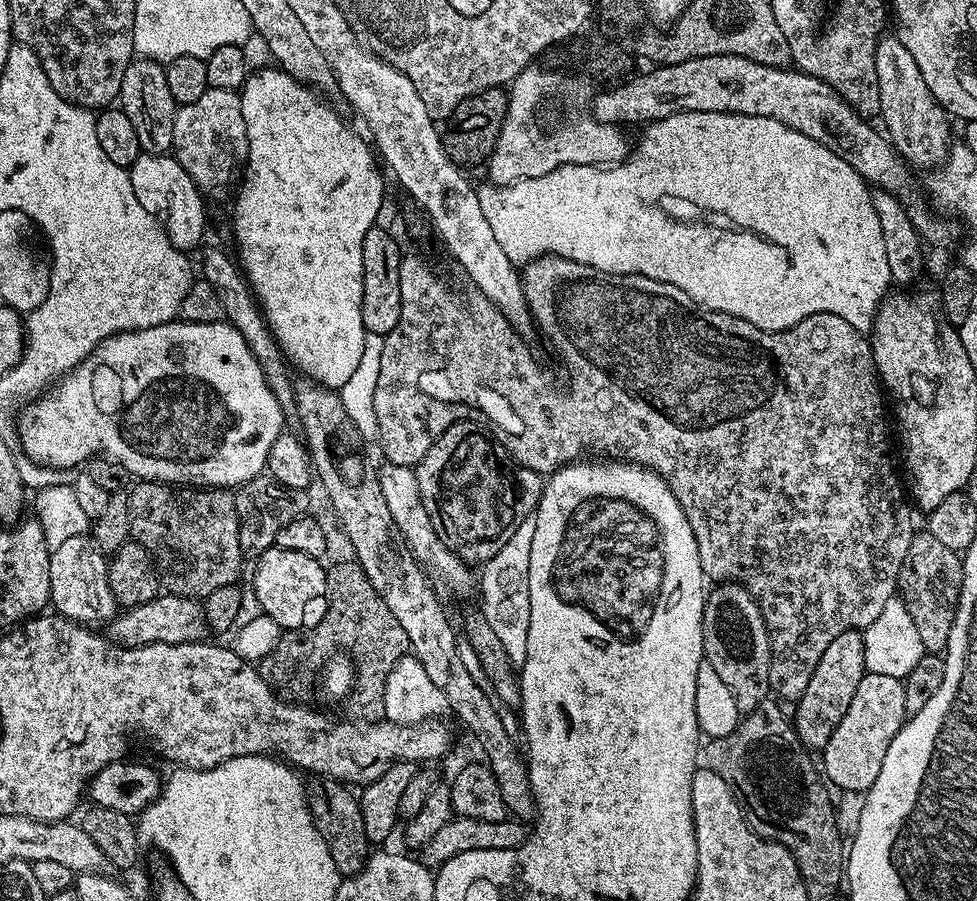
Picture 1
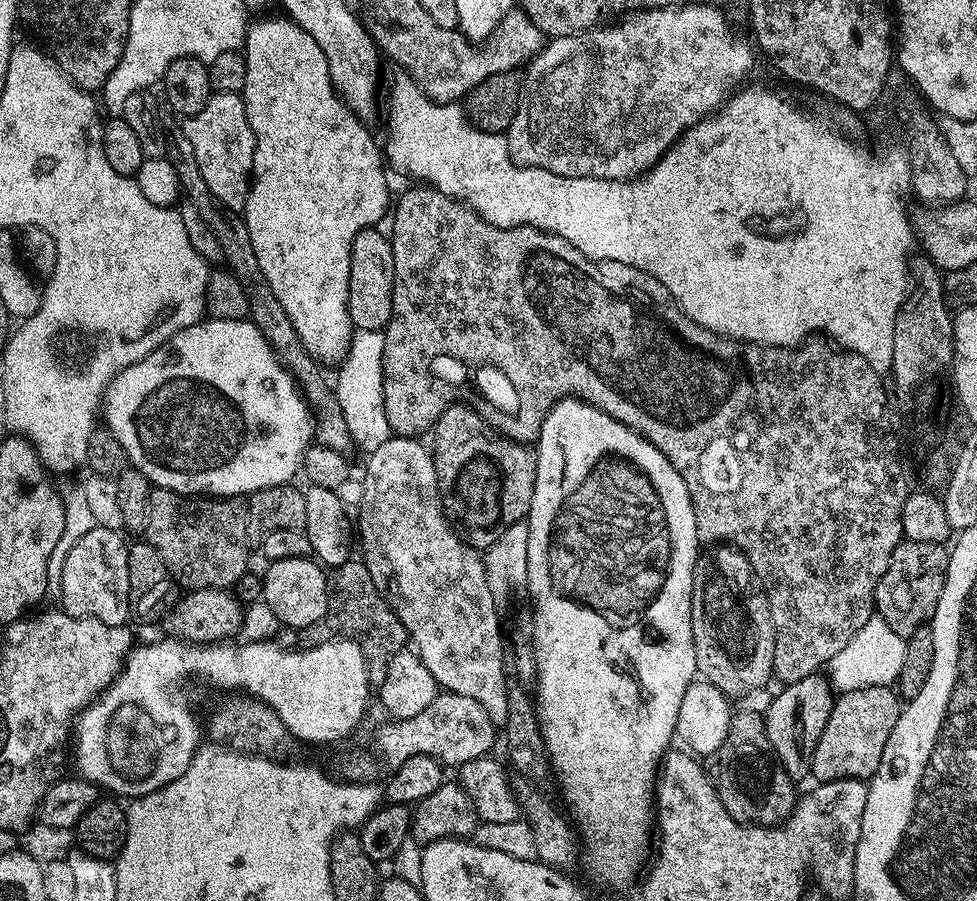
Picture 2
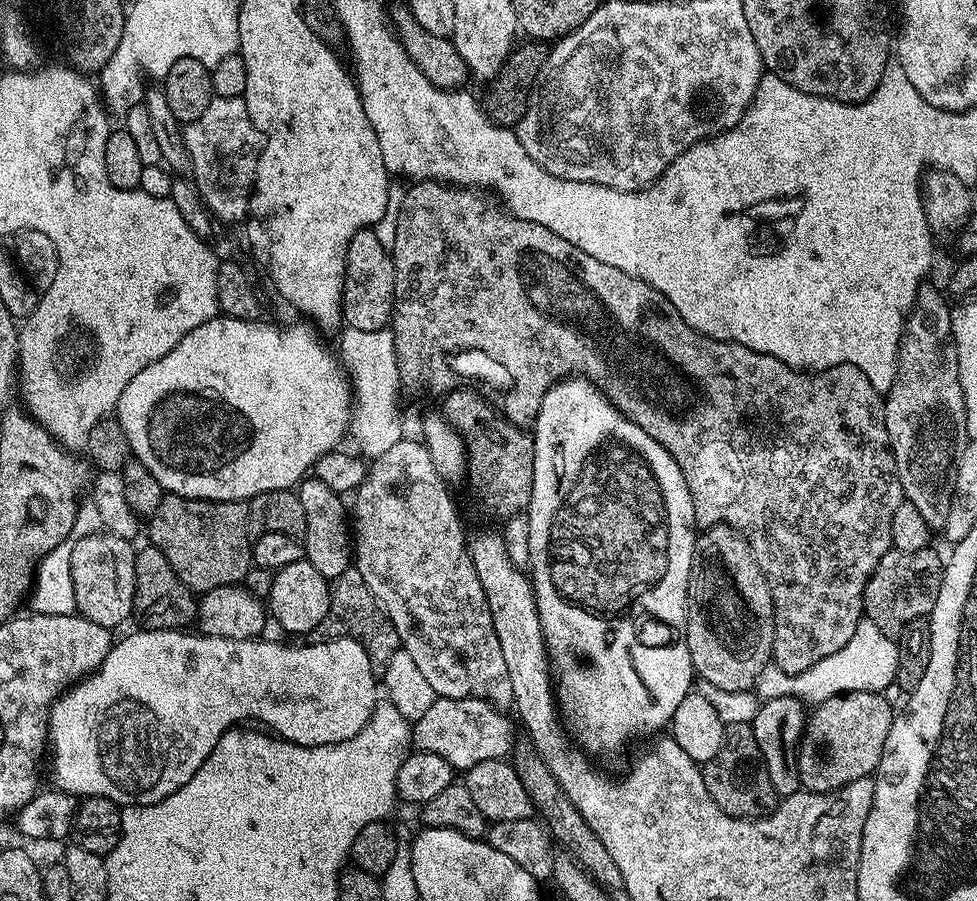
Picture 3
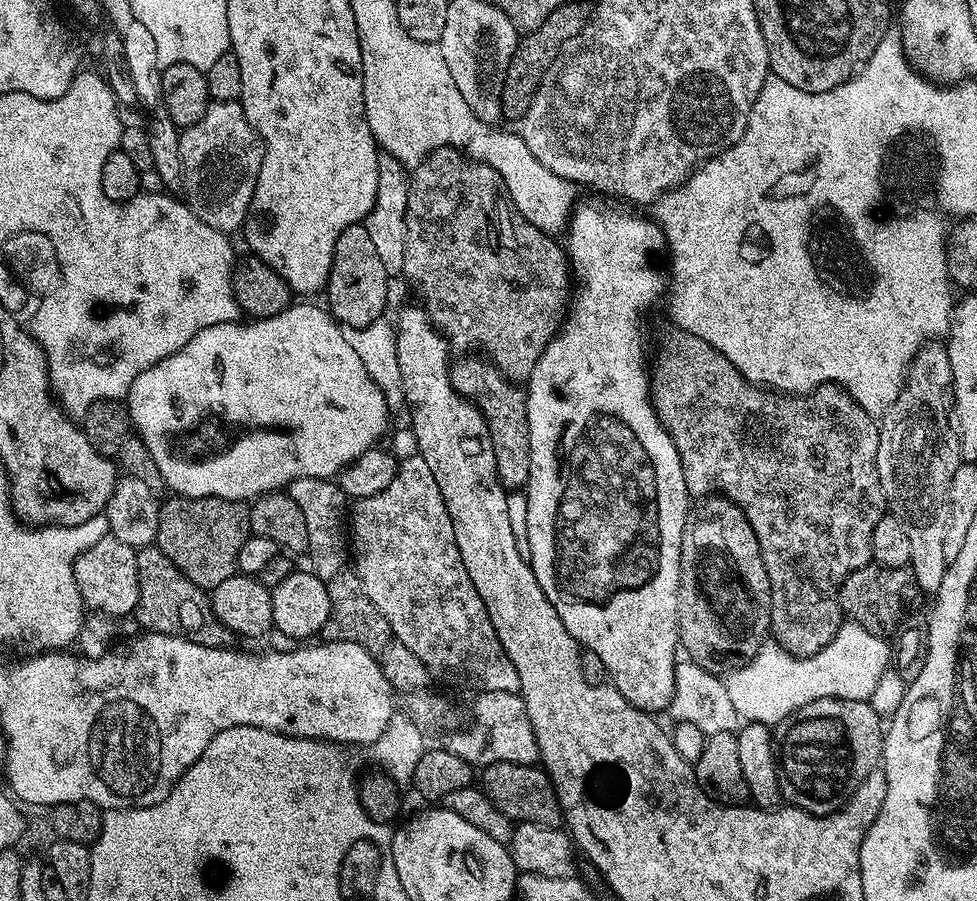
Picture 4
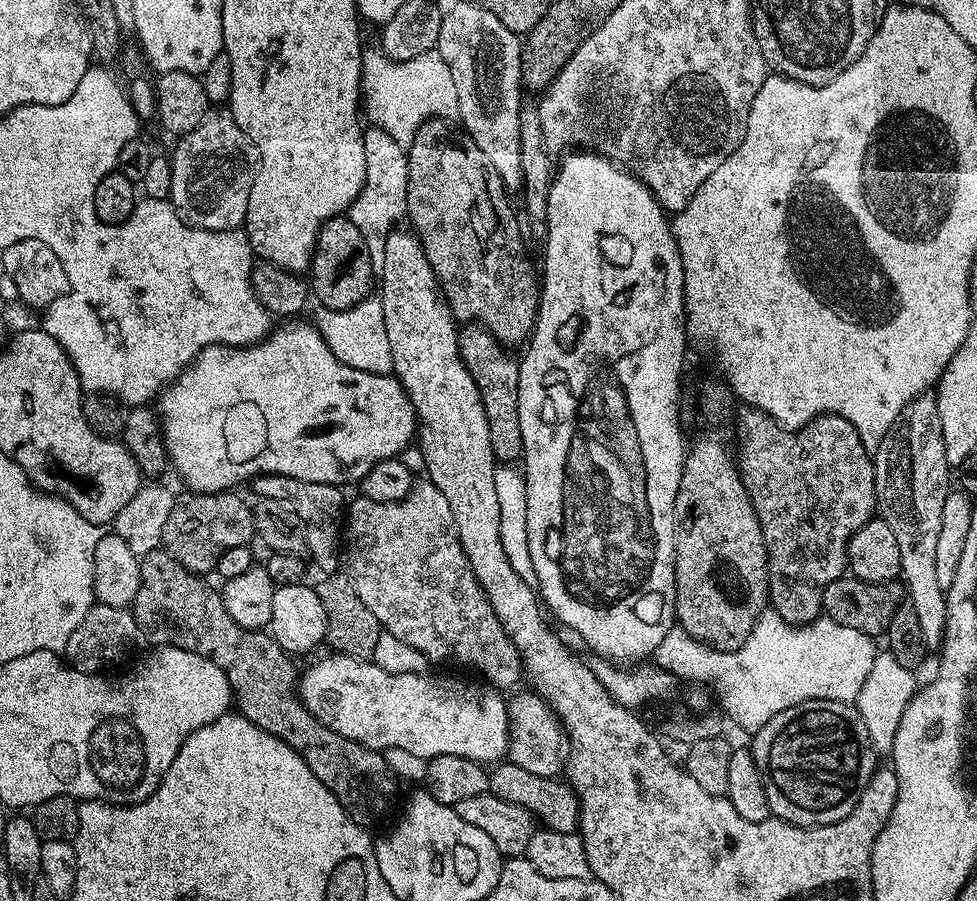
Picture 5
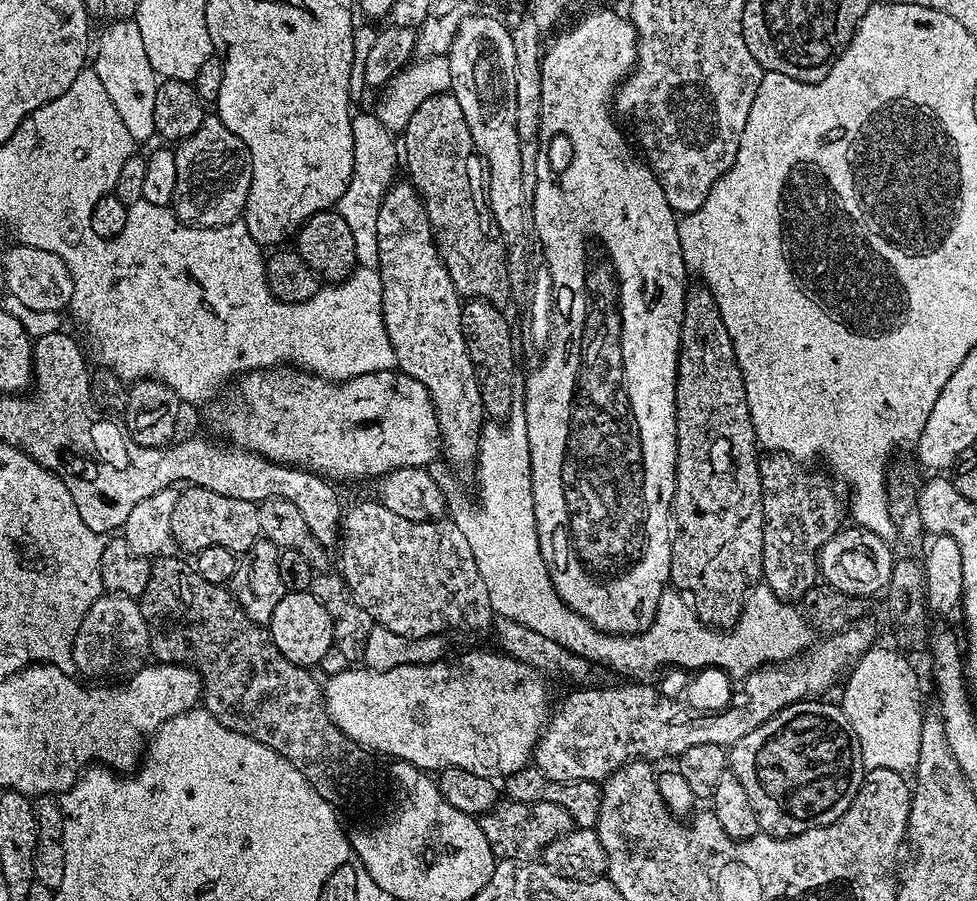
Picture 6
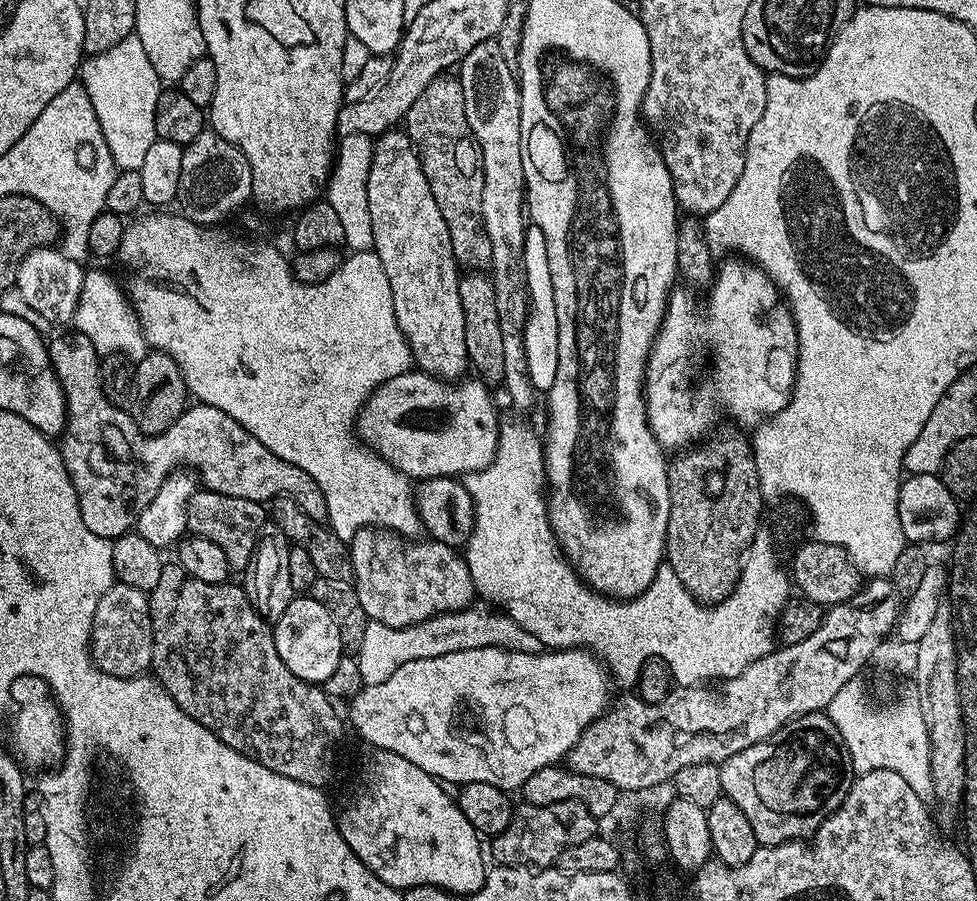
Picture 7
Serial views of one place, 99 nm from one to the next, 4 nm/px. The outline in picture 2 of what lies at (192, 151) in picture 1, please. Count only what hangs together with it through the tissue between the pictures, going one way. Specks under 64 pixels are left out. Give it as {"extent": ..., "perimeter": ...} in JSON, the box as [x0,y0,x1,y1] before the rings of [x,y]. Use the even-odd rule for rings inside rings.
{"extent":[183,92,256,209],"perimeter":[[[213,92],[206,106],[202,106],[198,114],[187,117],[183,124],[184,136],[190,138],[190,146],[194,146],[194,154],[198,158],[198,170],[202,170],[206,186],[214,190],[214,198],[222,198],[222,202],[231,208],[243,209],[256,149],[256,139],[246,118],[243,95],[239,92]]]}

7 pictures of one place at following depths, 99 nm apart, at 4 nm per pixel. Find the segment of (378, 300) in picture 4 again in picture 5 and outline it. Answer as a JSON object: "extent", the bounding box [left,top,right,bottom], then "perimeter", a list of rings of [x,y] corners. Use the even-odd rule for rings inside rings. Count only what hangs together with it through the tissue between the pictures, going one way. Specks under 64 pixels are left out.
{"extent":[310,214,374,312],"perimeter":[[[348,214],[330,218],[318,234],[310,269],[310,292],[320,299],[319,307],[330,312],[352,308],[373,295],[374,273],[369,249]]]}

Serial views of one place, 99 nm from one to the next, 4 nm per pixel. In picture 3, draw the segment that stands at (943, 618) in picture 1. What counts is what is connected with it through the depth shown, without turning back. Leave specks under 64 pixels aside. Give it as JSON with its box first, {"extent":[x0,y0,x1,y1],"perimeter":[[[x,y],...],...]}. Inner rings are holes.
{"extent":[864,547,944,637],"perimeter":[[[931,547],[919,548],[917,552],[889,550],[878,562],[874,574],[870,574],[864,587],[864,616],[882,634],[895,637],[903,633],[911,620],[931,617],[944,577],[944,564],[932,551]]]}

